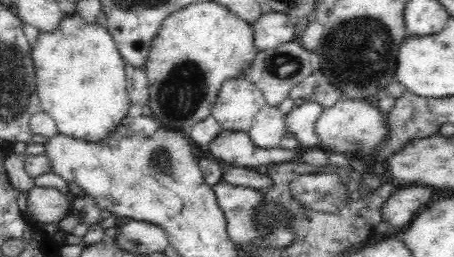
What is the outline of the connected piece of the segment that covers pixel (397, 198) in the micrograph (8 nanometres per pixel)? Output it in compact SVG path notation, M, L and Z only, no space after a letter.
M398 187L389 195L389 199L381 207L381 219L393 229L407 225L421 209L429 205L433 191L429 187Z

